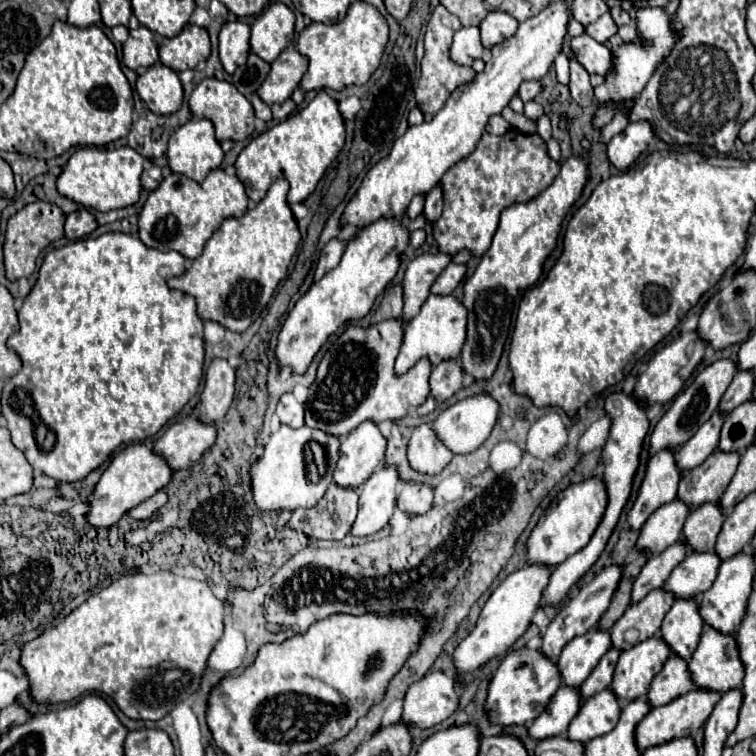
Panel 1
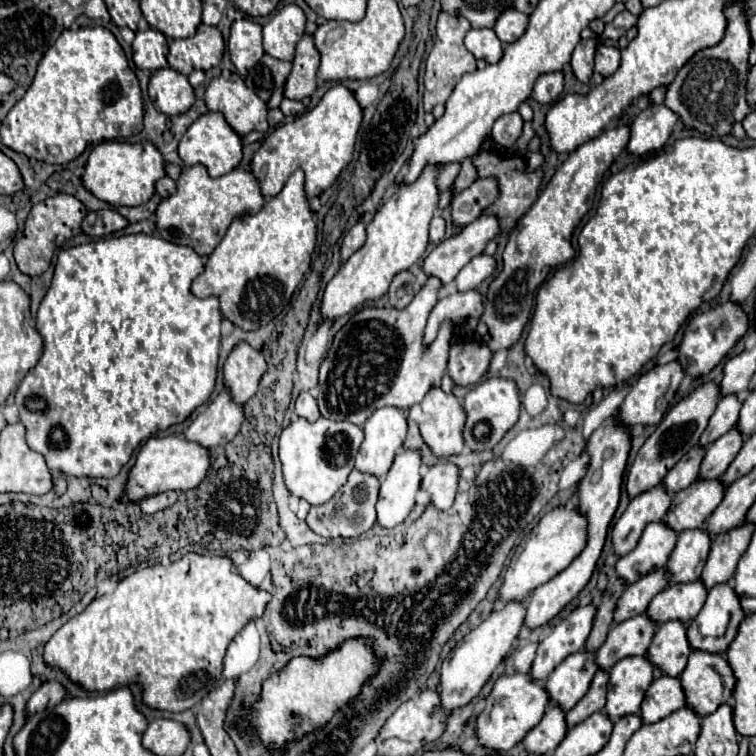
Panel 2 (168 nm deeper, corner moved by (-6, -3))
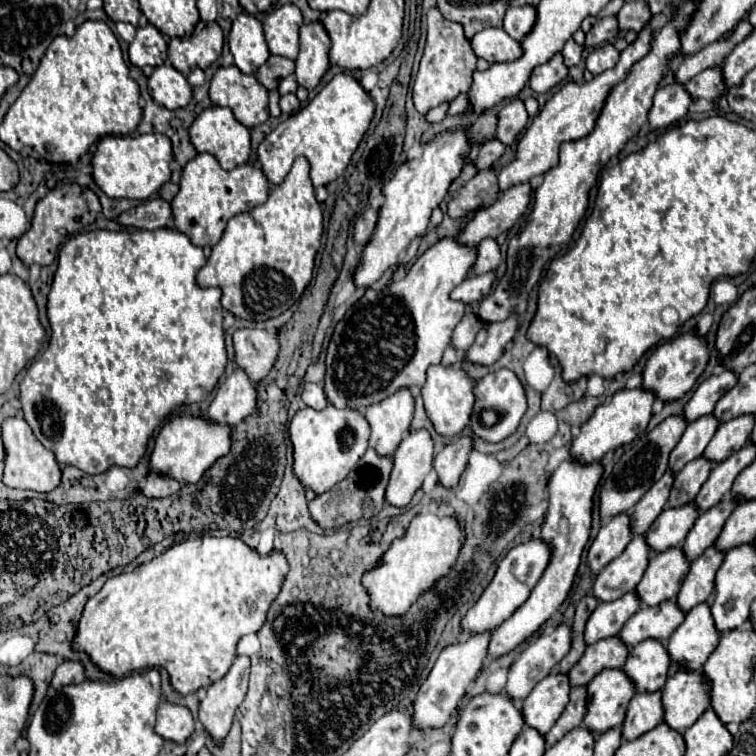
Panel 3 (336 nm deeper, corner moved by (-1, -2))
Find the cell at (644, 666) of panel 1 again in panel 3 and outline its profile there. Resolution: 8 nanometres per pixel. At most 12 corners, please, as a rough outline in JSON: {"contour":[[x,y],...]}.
{"contour":[[621,669],[589,685],[585,727],[603,733],[625,721],[635,693]]}

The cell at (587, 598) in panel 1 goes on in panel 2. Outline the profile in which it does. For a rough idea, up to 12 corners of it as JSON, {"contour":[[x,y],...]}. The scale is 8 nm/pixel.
{"contour":[[594,606],[572,612],[540,640],[530,678],[546,676],[590,634]]}

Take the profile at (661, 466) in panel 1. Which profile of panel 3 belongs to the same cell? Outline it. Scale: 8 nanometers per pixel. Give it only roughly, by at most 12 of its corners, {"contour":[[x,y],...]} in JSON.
{"contour":[[617,515],[599,529],[589,549],[597,575],[619,557],[631,539],[629,515]]}

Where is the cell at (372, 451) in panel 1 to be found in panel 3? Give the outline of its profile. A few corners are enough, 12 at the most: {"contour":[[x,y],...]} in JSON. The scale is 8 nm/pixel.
{"contour":[[401,389],[367,407],[369,445],[391,457],[413,419],[413,397]]}

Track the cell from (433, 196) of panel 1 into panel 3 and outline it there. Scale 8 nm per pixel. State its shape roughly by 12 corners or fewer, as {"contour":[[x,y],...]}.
{"contour":[[499,139],[487,141],[473,165],[489,169],[505,151]]}

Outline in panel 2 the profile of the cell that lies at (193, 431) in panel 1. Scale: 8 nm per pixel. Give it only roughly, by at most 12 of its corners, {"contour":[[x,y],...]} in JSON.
{"contour":[[222,390],[184,432],[214,450],[230,442],[244,404]]}

